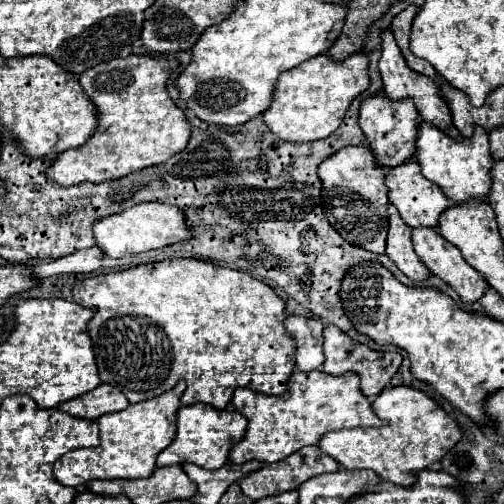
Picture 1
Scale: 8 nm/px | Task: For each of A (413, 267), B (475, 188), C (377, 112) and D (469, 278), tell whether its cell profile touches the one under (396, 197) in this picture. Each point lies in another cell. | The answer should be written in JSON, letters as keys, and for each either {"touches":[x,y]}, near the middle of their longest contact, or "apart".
{"A":{"touches":[401,215]},"B":{"touches":[432,181]},"C":{"touches":[401,163]},"D":{"touches":[424,227]}}

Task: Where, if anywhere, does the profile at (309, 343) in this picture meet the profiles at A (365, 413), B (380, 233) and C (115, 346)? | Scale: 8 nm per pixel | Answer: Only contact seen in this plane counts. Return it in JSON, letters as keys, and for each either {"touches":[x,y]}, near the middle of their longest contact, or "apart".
{"A":{"touches":[307,372]},"B":"apart","C":{"touches":[294,341]}}

